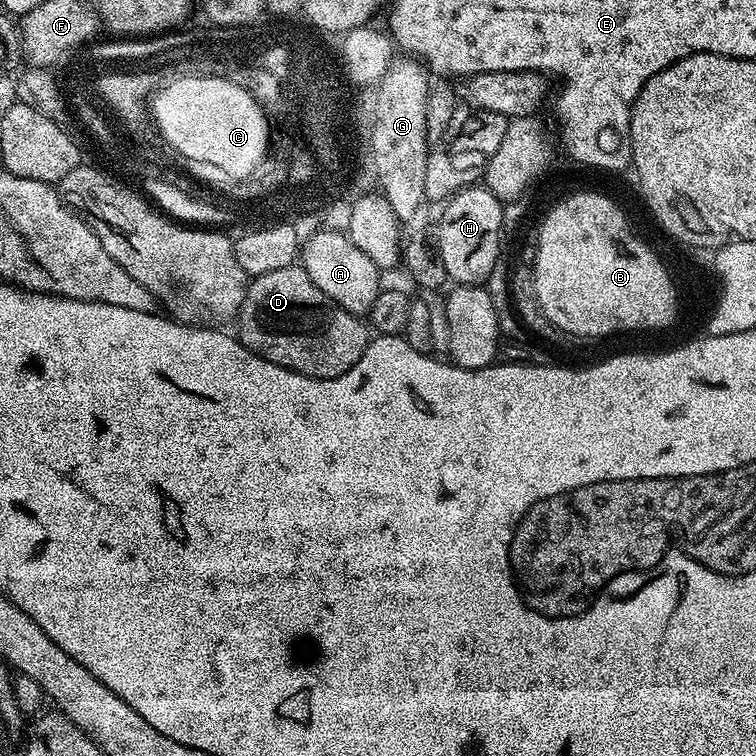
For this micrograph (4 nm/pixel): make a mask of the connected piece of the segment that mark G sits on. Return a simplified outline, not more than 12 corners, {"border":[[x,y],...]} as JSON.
{"border":[[395,59],[352,102],[381,193],[408,222],[426,200],[430,74]]}

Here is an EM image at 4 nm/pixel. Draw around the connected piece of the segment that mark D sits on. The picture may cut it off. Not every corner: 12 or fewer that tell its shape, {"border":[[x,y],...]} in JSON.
{"border":[[303,266],[249,283],[238,339],[315,380],[362,358],[370,328]]}

